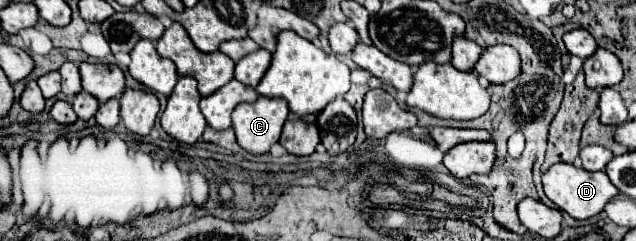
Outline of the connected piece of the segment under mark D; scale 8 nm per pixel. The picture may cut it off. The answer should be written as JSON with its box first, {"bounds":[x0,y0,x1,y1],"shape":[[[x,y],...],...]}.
{"bounds":[542,163,618,219],"shape":[[[558,163],[552,165],[544,175],[542,175],[542,185],[546,197],[562,211],[566,211],[574,219],[590,219],[598,213],[604,211],[604,205],[618,195],[618,189],[610,183],[608,175],[604,171],[586,171],[578,169],[570,163]]]}

